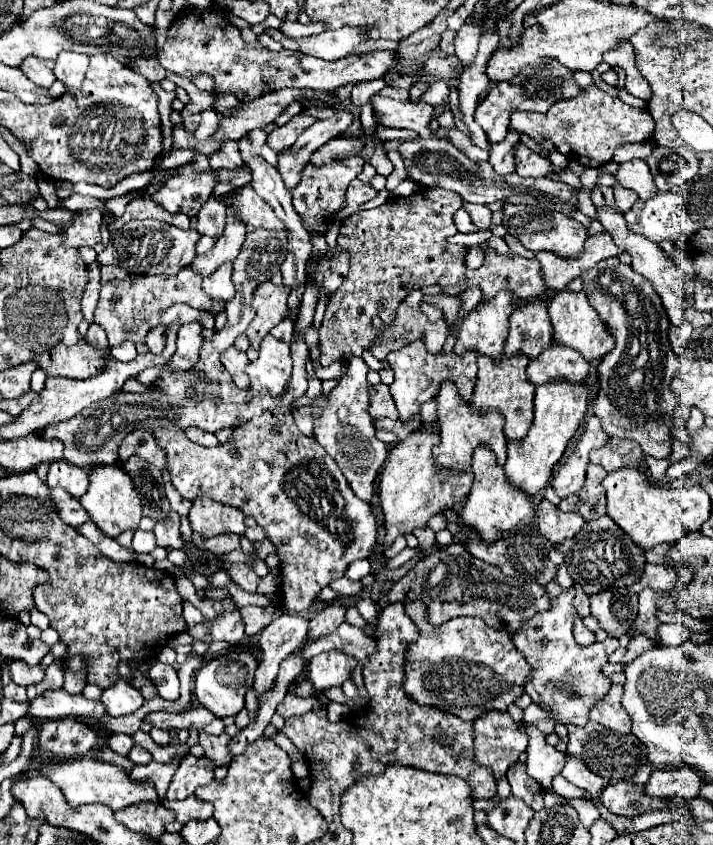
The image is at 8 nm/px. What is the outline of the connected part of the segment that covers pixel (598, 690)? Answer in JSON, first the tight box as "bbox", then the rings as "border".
{"bbox":[512,589,620,727],"border":[[[566,589],[560,597],[552,599],[550,609],[536,613],[528,619],[514,635],[512,641],[518,651],[522,651],[528,661],[532,673],[524,691],[532,697],[536,705],[544,705],[552,717],[556,717],[558,725],[578,725],[584,727],[588,723],[588,715],[596,701],[602,701],[608,693],[612,681],[602,673],[602,667],[608,663],[612,651],[620,647],[618,639],[608,637],[602,643],[594,643],[588,647],[580,647],[572,637],[574,625],[574,589]]]}

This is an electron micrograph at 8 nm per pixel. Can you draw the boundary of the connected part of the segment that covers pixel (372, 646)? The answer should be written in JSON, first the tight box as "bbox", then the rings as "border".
{"bbox":[300,623,376,663],"border":[[[340,623],[330,635],[306,643],[300,649],[300,655],[304,661],[310,661],[314,655],[318,655],[322,651],[332,651],[332,649],[338,649],[338,651],[358,659],[360,663],[366,663],[366,659],[376,651],[376,643],[372,637],[366,637],[362,633],[362,629],[358,629],[350,623]]]}

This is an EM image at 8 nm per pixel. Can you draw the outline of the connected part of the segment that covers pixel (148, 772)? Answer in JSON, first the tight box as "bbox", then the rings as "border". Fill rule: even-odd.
{"bbox":[130,759,180,795],"border":[[[172,759],[168,763],[150,761],[146,765],[134,765],[134,769],[130,771],[130,777],[136,779],[136,781],[140,781],[140,779],[152,779],[158,795],[164,795],[168,785],[170,785],[170,779],[172,779],[174,771],[178,769],[178,765],[180,765],[178,759]]]}

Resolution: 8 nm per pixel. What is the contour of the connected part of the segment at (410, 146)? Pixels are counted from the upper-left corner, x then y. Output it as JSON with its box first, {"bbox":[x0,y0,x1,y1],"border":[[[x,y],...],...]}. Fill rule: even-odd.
{"bbox":[400,139,578,215],"border":[[[406,139],[400,143],[400,155],[404,159],[404,167],[416,183],[424,187],[440,185],[442,189],[452,189],[454,193],[462,193],[462,199],[470,203],[494,203],[494,201],[504,201],[504,203],[528,203],[536,205],[548,211],[560,211],[564,215],[570,215],[576,211],[578,199],[572,197],[568,191],[568,185],[562,181],[552,181],[548,177],[530,177],[524,179],[518,173],[512,173],[508,177],[496,175],[490,163],[472,163],[466,155],[462,155],[448,139]]]}

